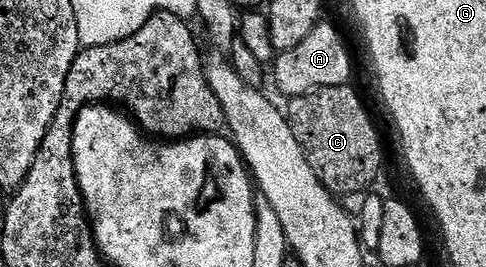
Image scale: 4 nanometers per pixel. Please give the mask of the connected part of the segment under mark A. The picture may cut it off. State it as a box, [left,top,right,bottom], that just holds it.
[271,21,353,97]

